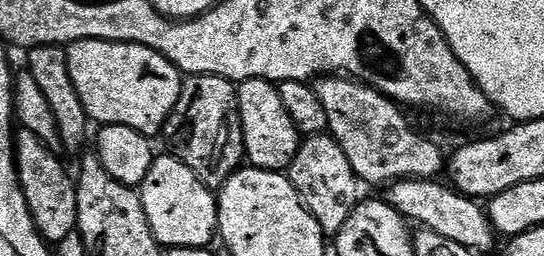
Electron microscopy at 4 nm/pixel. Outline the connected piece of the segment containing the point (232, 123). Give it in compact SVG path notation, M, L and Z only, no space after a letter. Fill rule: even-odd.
M193 75L184 78L183 91L179 94L179 100L169 120L171 127L171 143L174 154L185 161L199 174L206 187L218 189L223 186L225 180L240 167L244 166L247 150L245 149L245 137L241 125L241 109L239 108L239 89L236 84L225 77L216 75Z

